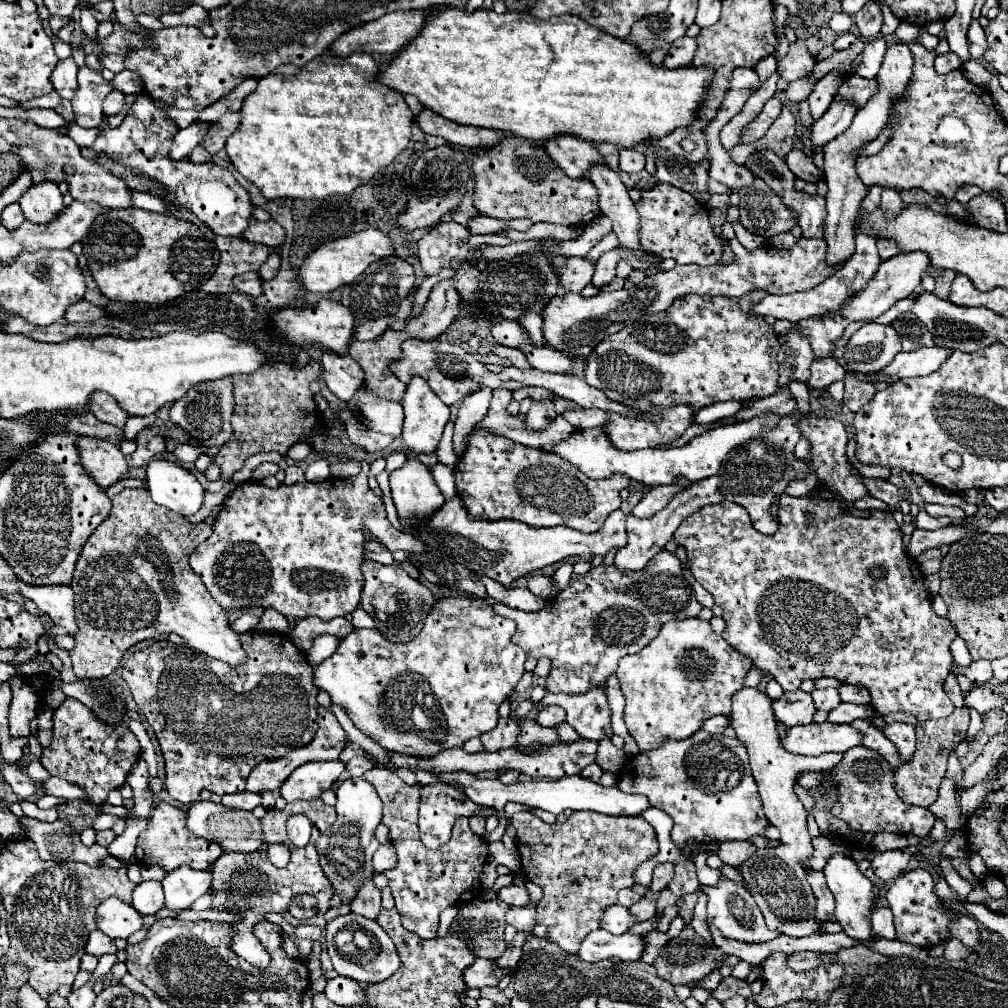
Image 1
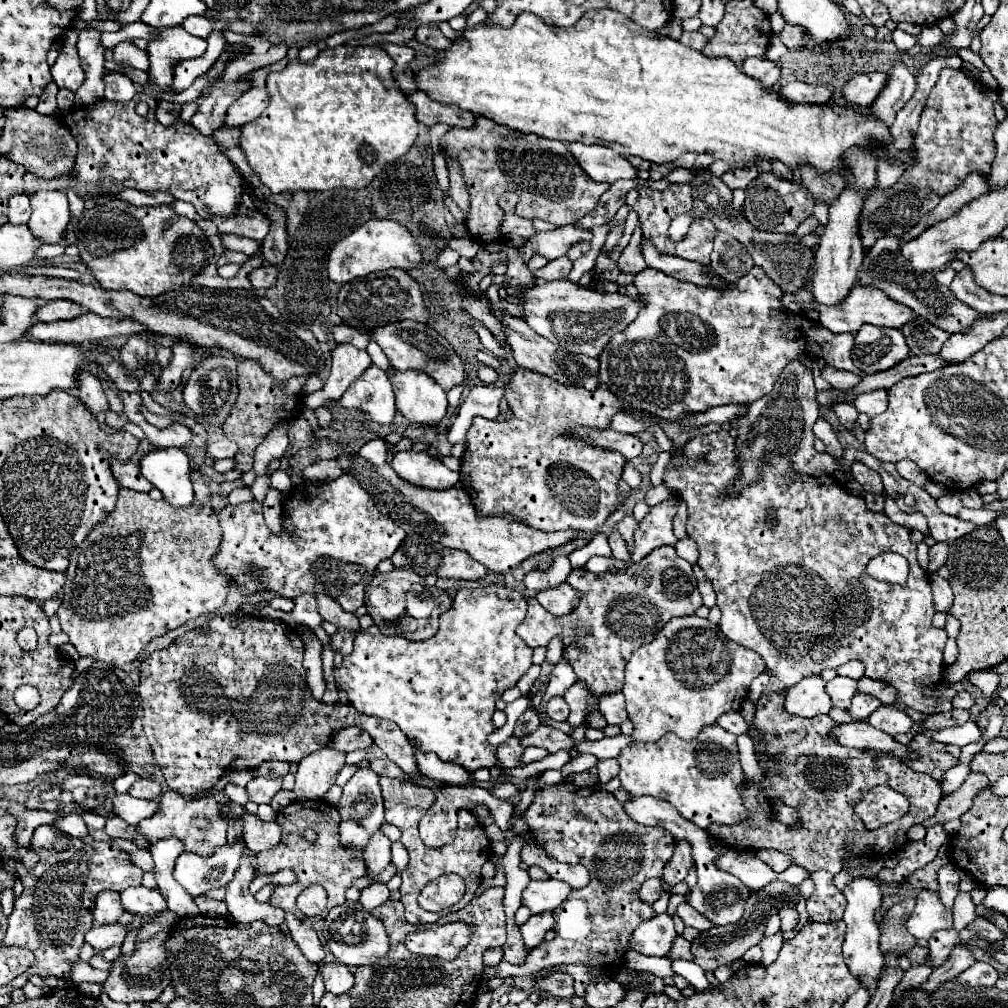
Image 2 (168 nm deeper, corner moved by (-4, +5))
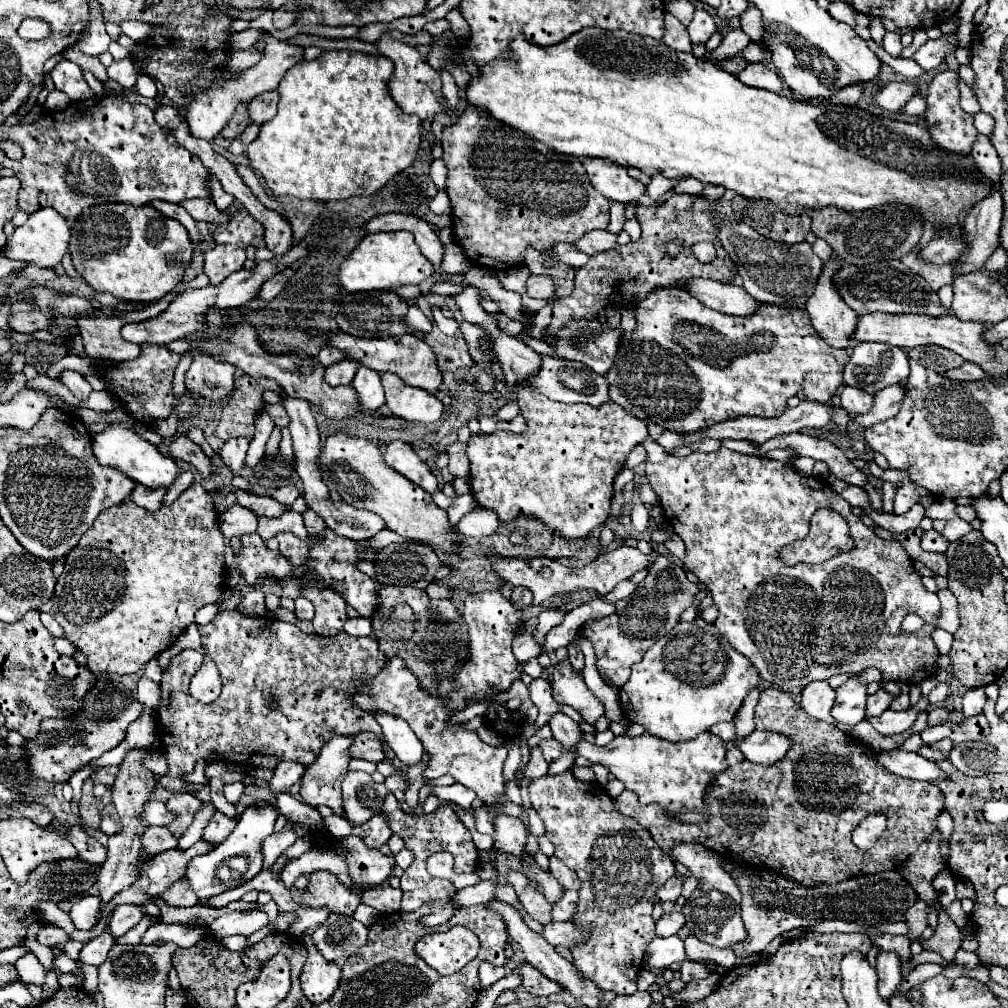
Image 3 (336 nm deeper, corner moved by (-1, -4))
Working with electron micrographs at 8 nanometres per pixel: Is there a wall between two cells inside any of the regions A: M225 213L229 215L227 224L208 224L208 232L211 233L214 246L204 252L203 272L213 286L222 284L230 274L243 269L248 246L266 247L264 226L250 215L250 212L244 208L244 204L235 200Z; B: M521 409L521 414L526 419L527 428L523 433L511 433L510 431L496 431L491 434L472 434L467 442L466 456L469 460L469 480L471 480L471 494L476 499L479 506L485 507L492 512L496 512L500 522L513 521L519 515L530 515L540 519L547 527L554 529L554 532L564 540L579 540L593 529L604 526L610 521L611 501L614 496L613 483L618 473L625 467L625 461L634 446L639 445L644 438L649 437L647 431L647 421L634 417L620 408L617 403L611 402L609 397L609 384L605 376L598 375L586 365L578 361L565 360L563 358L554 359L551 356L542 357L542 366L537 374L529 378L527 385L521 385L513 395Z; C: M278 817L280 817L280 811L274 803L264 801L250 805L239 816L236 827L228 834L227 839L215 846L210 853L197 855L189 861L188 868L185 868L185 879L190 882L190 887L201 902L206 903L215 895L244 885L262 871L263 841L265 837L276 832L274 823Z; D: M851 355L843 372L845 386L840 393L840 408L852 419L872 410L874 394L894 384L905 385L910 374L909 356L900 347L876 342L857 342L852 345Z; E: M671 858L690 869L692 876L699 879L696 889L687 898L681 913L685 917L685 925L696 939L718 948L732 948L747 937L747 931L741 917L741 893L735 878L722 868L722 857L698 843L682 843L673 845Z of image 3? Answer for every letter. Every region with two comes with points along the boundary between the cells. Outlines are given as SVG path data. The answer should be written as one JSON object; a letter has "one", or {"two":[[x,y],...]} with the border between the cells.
{"A":"one","B":{"two":[[527,385],[556,401],[569,404],[585,403],[596,407],[605,402],[610,402]]},"C":"one","D":{"two":[[845,385],[861,388],[873,396]]},"E":"one"}

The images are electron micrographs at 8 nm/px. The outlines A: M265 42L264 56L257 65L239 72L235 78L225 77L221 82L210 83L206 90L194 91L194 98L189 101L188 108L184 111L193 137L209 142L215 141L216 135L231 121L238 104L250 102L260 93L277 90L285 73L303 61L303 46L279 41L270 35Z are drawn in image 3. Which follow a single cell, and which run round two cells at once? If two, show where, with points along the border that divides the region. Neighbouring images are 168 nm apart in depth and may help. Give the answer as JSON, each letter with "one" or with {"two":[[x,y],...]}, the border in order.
{"A":"one"}

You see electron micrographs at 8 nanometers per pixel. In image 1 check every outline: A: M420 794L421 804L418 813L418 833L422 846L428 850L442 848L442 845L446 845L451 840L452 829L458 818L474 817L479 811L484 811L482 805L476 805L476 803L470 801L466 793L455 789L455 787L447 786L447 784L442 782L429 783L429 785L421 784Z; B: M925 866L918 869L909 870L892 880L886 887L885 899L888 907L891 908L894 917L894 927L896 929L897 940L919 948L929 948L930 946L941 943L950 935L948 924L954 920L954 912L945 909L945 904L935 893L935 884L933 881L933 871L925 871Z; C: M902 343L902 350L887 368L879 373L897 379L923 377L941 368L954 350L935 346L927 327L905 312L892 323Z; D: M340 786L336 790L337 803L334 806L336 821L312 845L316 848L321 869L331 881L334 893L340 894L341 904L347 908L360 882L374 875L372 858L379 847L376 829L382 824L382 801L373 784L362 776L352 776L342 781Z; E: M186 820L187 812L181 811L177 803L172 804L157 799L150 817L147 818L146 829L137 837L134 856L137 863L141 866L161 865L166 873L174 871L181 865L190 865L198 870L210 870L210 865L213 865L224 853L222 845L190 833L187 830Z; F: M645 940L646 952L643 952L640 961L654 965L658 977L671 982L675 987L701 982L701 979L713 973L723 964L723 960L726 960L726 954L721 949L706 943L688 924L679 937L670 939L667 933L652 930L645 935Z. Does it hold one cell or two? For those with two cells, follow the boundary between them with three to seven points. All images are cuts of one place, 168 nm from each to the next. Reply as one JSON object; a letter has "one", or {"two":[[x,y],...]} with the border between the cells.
{"A":"one","B":"one","C":{"two":[[934,346],[922,346],[909,351],[901,350]]},"D":"one","E":"one","F":{"two":[[670,939],[661,950],[654,964]]}}

